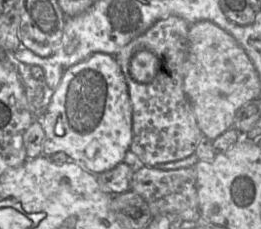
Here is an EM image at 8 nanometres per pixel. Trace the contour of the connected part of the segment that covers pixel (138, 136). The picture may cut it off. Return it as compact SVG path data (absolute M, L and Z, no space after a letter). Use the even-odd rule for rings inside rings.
M169 16L154 23L114 56L128 86L133 111L132 140L129 149L144 166L156 167L189 157L194 154L203 136L184 92L188 29L189 24L185 20L178 16ZM140 51L152 52L159 61L158 71L149 83L135 81L129 72L131 58Z

